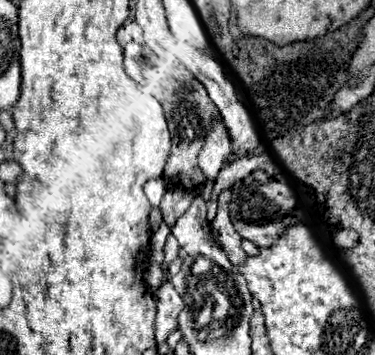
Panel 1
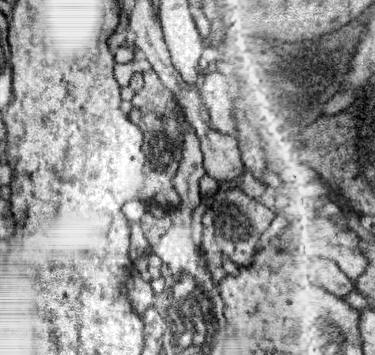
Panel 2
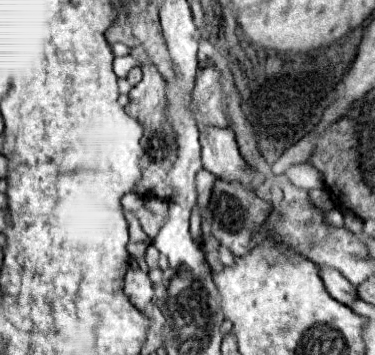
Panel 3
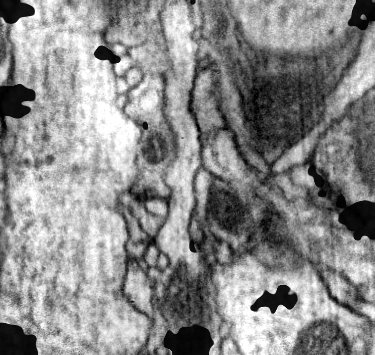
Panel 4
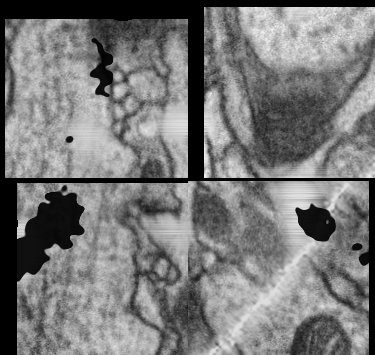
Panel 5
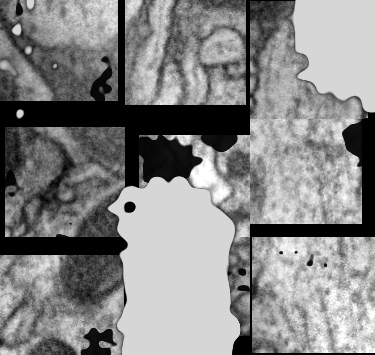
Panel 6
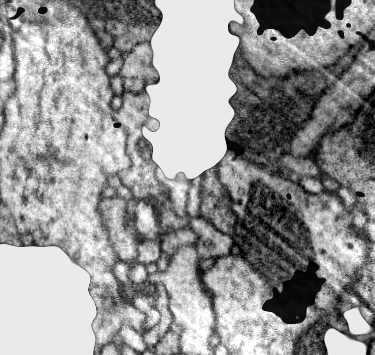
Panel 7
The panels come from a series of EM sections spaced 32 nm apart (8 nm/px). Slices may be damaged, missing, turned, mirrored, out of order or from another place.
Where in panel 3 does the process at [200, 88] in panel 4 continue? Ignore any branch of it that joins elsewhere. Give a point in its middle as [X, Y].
[209, 86]

